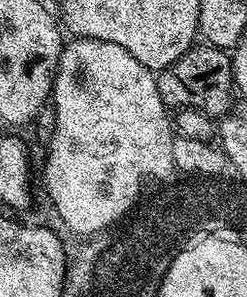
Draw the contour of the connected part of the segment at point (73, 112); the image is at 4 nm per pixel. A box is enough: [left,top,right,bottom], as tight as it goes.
[43,37,174,229]

